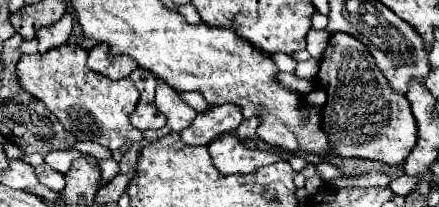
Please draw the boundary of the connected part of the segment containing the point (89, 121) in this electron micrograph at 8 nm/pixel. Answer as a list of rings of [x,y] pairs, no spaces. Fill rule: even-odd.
[[[61,45],[47,53],[21,55],[17,77],[23,89],[45,103],[59,123],[79,141],[93,141],[111,151],[121,149],[127,141],[141,141],[141,131],[133,129],[129,115],[135,109],[139,91],[129,77],[111,81],[87,67],[87,49],[79,45]]]

